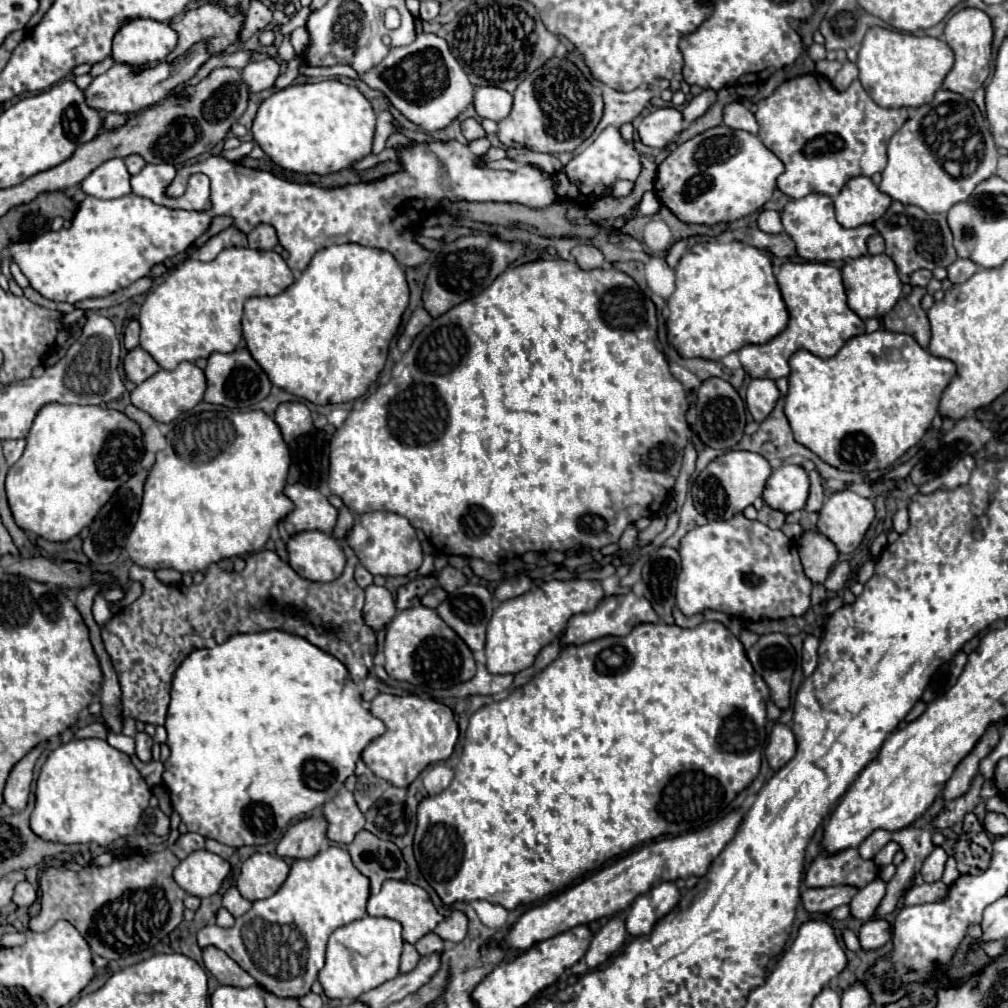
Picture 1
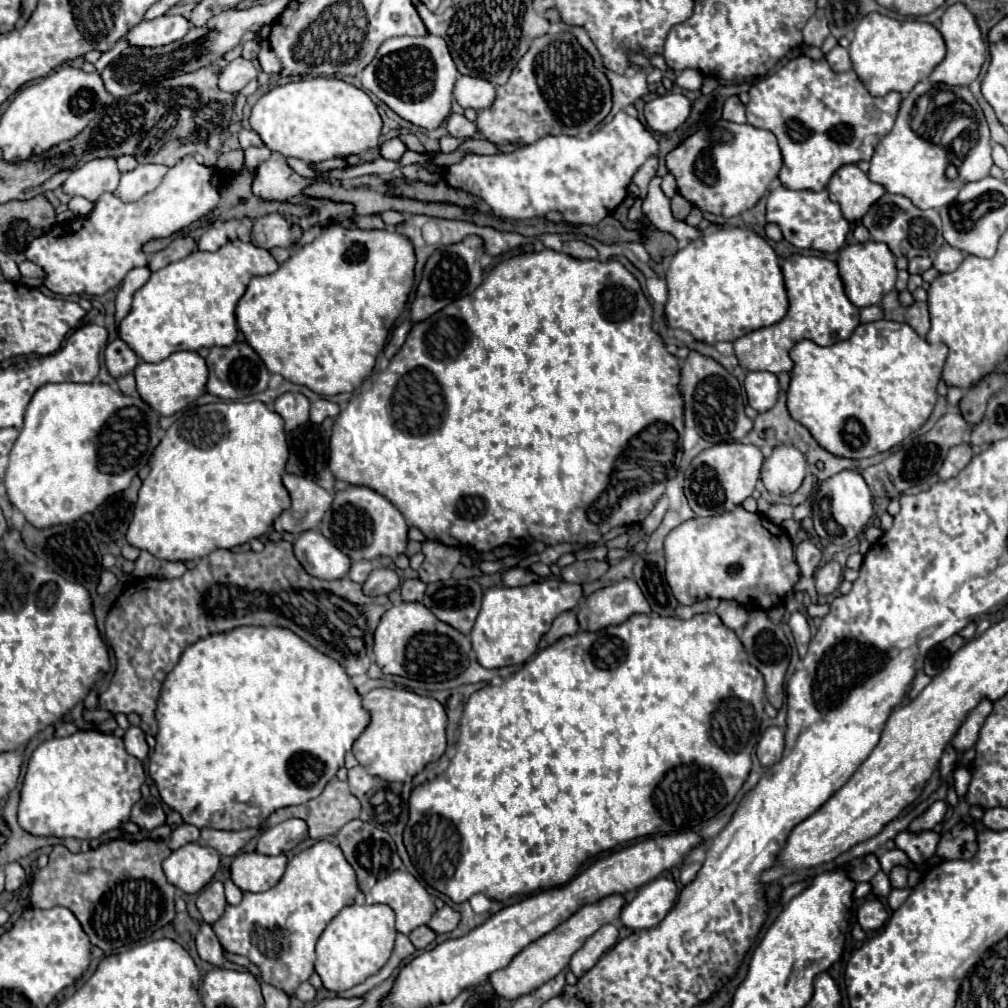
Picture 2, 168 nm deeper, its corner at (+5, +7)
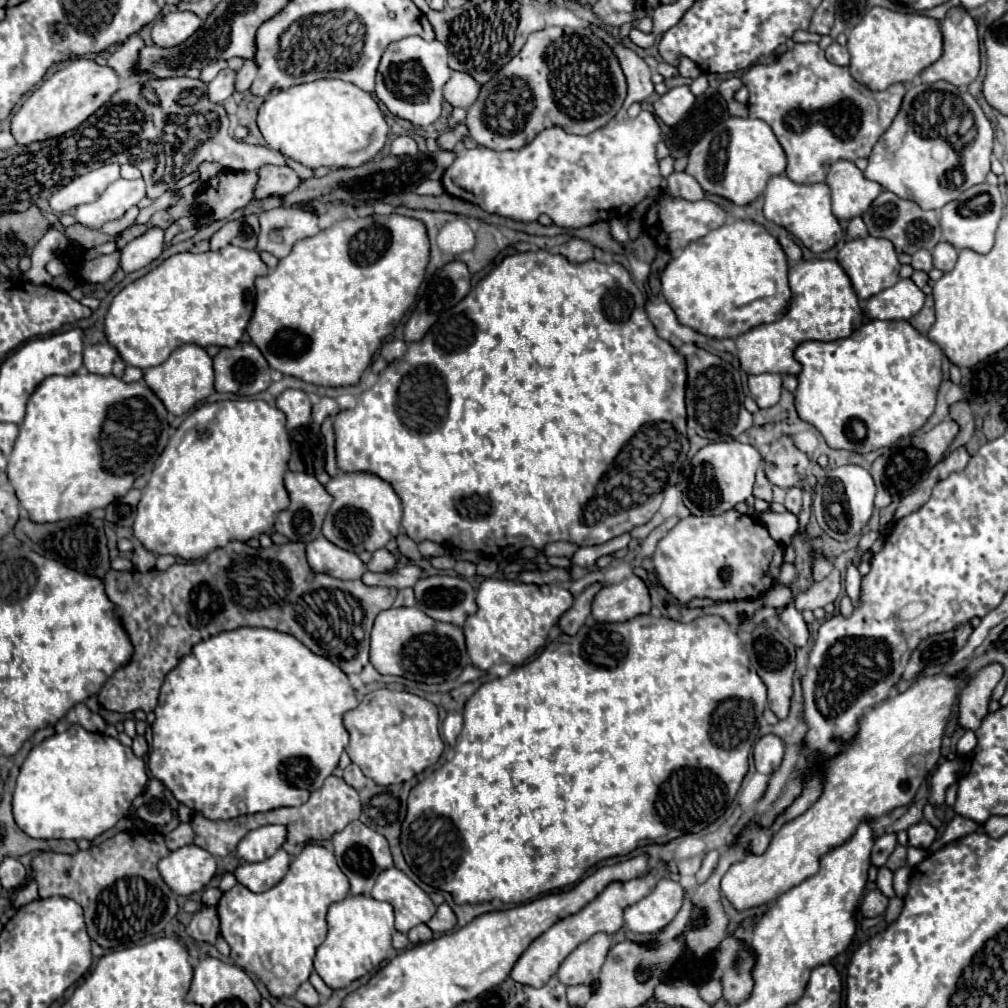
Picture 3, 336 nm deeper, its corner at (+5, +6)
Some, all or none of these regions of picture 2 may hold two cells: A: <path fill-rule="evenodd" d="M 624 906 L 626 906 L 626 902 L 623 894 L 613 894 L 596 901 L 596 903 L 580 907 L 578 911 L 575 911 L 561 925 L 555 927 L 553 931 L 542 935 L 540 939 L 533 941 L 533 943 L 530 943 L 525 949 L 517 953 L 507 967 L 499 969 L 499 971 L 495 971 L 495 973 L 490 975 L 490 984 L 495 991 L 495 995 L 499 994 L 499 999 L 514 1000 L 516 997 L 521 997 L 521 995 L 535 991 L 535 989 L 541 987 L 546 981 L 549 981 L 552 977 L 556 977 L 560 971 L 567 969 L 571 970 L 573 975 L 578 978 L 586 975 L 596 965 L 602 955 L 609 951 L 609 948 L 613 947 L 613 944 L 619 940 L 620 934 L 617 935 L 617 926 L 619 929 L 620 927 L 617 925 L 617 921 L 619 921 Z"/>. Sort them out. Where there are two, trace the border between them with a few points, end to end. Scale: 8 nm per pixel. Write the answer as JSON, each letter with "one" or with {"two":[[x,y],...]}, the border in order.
{"A":{"two":[[616,923],[603,924],[570,957],[567,968]]}}

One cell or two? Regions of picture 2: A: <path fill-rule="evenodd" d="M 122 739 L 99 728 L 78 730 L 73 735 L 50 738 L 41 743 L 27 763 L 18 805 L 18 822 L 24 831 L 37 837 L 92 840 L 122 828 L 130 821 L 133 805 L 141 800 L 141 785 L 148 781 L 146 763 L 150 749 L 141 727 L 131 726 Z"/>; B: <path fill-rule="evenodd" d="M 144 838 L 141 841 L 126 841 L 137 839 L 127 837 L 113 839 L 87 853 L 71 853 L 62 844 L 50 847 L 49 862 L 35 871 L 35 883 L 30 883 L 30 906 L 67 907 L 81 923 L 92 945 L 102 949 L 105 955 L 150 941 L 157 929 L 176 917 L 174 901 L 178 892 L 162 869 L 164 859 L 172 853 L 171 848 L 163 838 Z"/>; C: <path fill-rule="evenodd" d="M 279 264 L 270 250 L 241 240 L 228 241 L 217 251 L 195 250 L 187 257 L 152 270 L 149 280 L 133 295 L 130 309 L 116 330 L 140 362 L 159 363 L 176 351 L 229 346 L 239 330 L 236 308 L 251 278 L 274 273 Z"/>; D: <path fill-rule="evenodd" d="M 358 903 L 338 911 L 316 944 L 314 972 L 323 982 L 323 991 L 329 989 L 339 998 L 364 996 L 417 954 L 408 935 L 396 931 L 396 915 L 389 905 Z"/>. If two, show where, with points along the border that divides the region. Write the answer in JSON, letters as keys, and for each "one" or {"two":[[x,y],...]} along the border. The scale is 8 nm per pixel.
{"A":{"two":[[122,737],[124,748],[134,756],[145,761]]},"B":"one","C":"one","D":{"two":[[398,932],[394,938],[388,959],[378,971],[362,982],[335,994]]}}

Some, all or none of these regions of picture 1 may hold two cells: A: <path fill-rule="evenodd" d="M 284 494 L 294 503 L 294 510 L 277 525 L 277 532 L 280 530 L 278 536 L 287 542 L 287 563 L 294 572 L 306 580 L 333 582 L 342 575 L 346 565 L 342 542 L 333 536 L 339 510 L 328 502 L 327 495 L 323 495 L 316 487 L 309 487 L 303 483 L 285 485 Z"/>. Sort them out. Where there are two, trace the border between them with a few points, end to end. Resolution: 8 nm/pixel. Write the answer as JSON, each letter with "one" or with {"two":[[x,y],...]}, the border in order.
{"A":{"two":[[332,534],[316,529],[304,530],[295,532],[287,541]]}}

